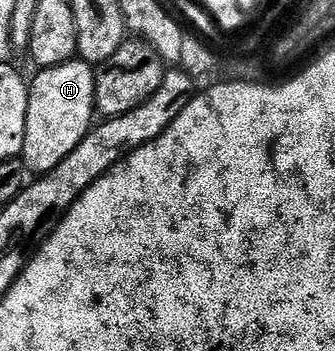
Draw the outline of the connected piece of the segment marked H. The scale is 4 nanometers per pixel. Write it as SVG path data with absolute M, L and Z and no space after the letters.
M77 57L68 63L45 67L35 72L28 88L26 137L22 158L24 166L33 176L39 177L53 171L77 145L85 139L94 126L96 102L96 73L91 63Z

